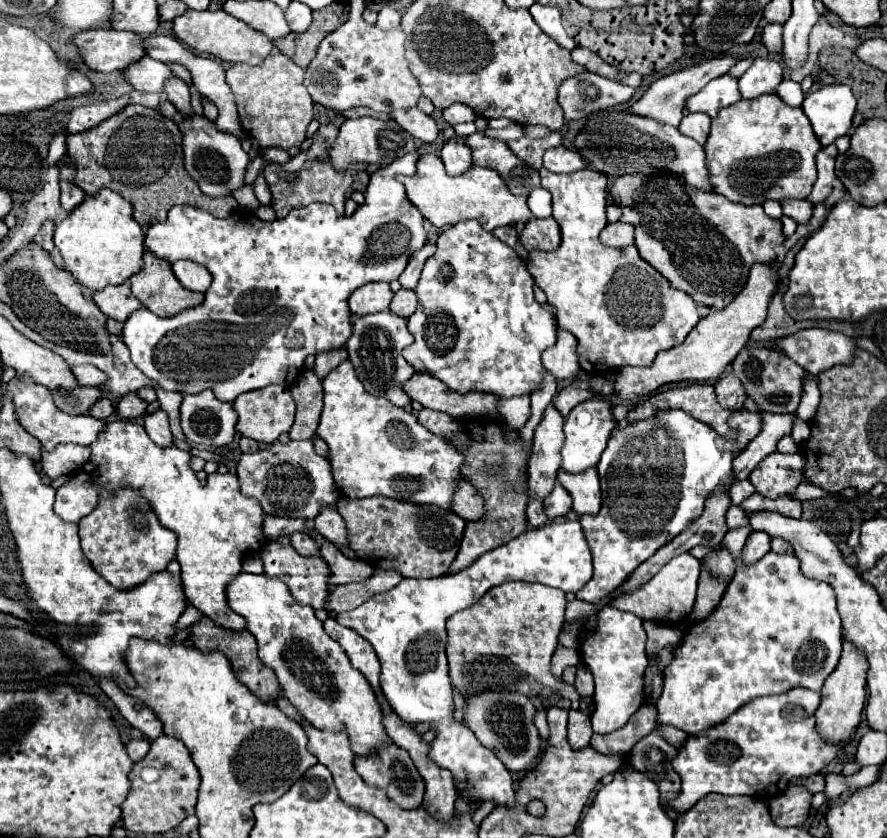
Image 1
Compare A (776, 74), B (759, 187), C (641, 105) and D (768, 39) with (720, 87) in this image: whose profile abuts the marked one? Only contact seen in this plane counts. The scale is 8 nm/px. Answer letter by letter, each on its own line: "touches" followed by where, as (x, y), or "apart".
A: touches (738, 89)
B: touches (726, 106)
C: touches (703, 87)
D: apart

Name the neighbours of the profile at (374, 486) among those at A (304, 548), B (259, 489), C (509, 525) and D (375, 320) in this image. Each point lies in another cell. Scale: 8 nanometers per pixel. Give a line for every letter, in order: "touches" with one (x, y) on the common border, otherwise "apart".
A: apart
B: touches (333, 477)
C: touches (430, 429)
D: touches (370, 392)

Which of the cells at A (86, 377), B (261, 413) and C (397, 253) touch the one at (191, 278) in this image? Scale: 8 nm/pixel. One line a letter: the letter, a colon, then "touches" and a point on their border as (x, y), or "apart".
A: apart
B: apart
C: touches (198, 263)

